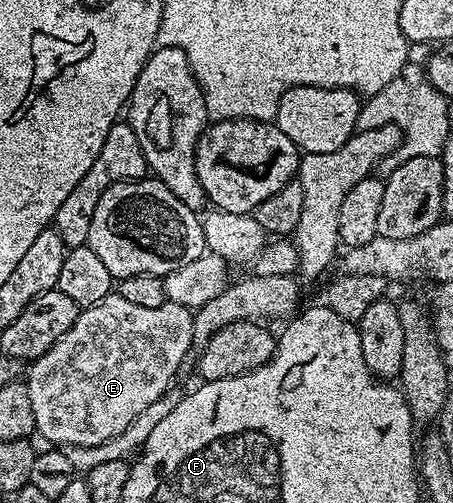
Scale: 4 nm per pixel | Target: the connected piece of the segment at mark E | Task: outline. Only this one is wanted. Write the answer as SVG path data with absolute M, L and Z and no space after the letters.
M109 294L106 298L102 298L102 302L83 309L80 317L74 322L74 326L70 326L70 330L66 330L66 334L62 334L62 338L58 338L58 342L54 342L54 346L50 346L50 350L46 350L46 354L42 354L27 365L26 383L30 394L30 406L34 406L35 431L45 435L55 446L65 444L86 447L98 446L99 443L104 443L108 439L114 438L115 435L120 435L126 427L134 422L142 410L145 410L152 402L157 402L161 395L173 387L172 379L175 378L176 371L183 364L188 350L194 346L192 339L193 315L193 309L186 306L165 302L157 307L141 307L136 303L126 302L126 299L117 294Z

